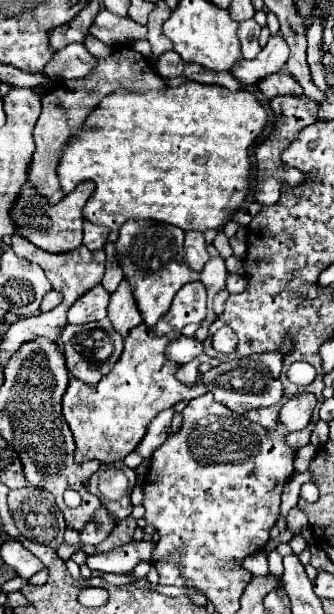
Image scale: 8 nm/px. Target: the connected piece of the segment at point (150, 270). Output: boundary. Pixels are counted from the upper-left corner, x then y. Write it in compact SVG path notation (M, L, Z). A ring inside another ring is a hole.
M129 220L119 230L119 238L115 242L117 258L123 268L125 280L131 284L133 298L147 326L155 326L157 320L169 310L173 296L187 282L193 282L193 280L201 280L207 290L207 318L201 322L201 326L211 326L217 318L213 312L213 298L219 290L225 288L227 270L225 270L223 258L219 256L211 258L211 262L207 262L205 270L201 272L191 270L183 258L183 236L185 232L179 230L177 226L155 222L155 220Z

